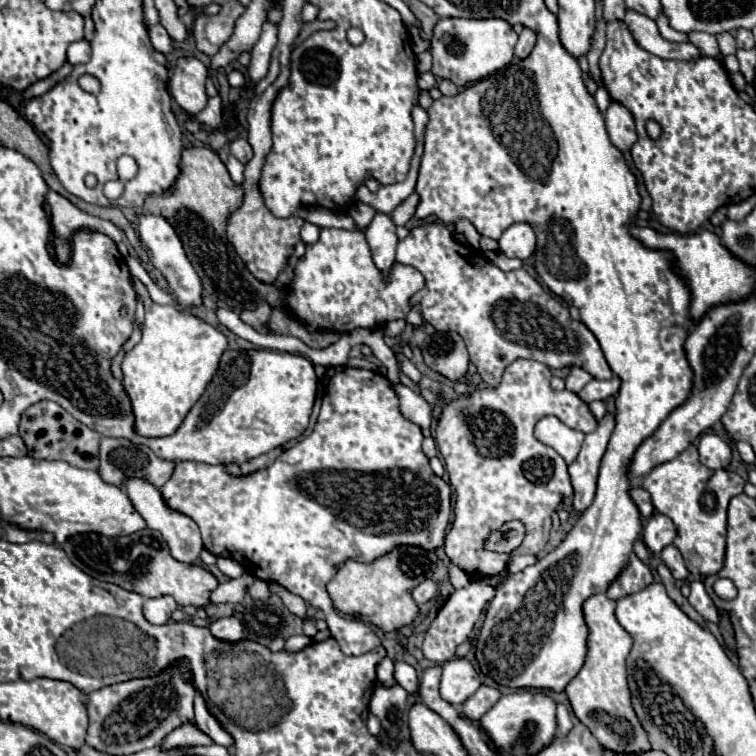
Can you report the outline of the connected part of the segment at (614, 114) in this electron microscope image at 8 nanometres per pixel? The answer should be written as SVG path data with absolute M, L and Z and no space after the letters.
M613 101L613 103L609 105L609 109L605 111L605 125L607 125L607 133L609 133L609 137L611 137L611 143L613 143L617 149L629 151L631 145L637 141L633 115L631 115L629 109L625 109L621 103Z

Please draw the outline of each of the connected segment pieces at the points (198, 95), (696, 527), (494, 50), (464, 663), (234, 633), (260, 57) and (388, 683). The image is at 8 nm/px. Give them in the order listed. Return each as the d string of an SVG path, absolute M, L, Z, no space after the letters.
M183 57L177 61L175 73L169 81L169 91L175 103L191 115L197 115L207 105L205 93L207 67L195 57Z
M691 445L675 459L653 467L651 473L645 475L641 487L649 491L653 507L673 519L677 527L675 547L681 551L687 569L699 577L717 573L725 557L727 507L735 495L743 493L745 481L728 469L713 470L701 465L697 447Z
M447 17L439 19L433 29L431 53L433 69L431 73L439 79L449 79L459 87L481 81L495 71L501 71L513 61L513 49L517 43L517 33L505 19L461 19Z
M451 659L443 665L439 693L451 705L459 707L479 689L479 685L479 675L467 659Z
M237 617L219 619L219 621L211 623L209 631L219 641L241 641L243 639L243 625L241 625L241 621Z
M267 21L263 25L263 33L261 33L259 41L251 49L251 63L247 69L251 81L257 83L267 75L269 63L271 63L271 53L275 49L275 45L277 45L277 25Z
M385 657L385 659L377 665L377 679L383 683L383 687L393 687L393 685L397 685L393 671L395 671L395 665L393 665L393 661L391 661L389 657Z

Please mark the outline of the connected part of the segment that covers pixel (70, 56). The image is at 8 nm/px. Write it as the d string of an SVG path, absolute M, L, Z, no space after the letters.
M85 39L75 41L75 43L69 45L69 49L67 49L67 61L69 61L71 65L85 63L85 61L89 59L89 53L91 53L91 47L89 47L89 43L87 43Z

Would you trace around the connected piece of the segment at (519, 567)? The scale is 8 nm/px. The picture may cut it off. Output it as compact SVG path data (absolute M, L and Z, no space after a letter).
M517 555L508 563L508 570L511 573L517 573L525 569L527 566L533 565L538 561L535 555Z

